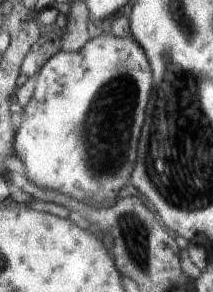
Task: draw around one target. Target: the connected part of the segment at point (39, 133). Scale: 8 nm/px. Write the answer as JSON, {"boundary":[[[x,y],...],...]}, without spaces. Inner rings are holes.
{"boundary":[[[102,34],[76,53],[61,49],[40,71],[35,97],[25,107],[24,123],[17,127],[16,155],[24,161],[28,177],[40,187],[52,187],[80,201],[86,197],[92,197],[92,203],[120,199],[120,192],[128,187],[136,169],[153,89],[152,63],[134,34],[130,37]]]}

